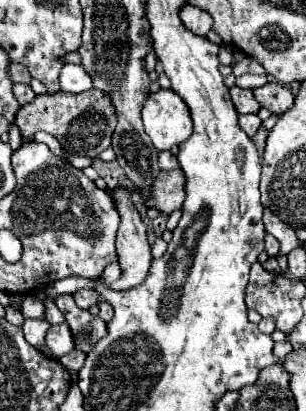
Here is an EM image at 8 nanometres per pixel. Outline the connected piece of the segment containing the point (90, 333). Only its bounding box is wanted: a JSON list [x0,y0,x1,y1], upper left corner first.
[53,294,107,352]

